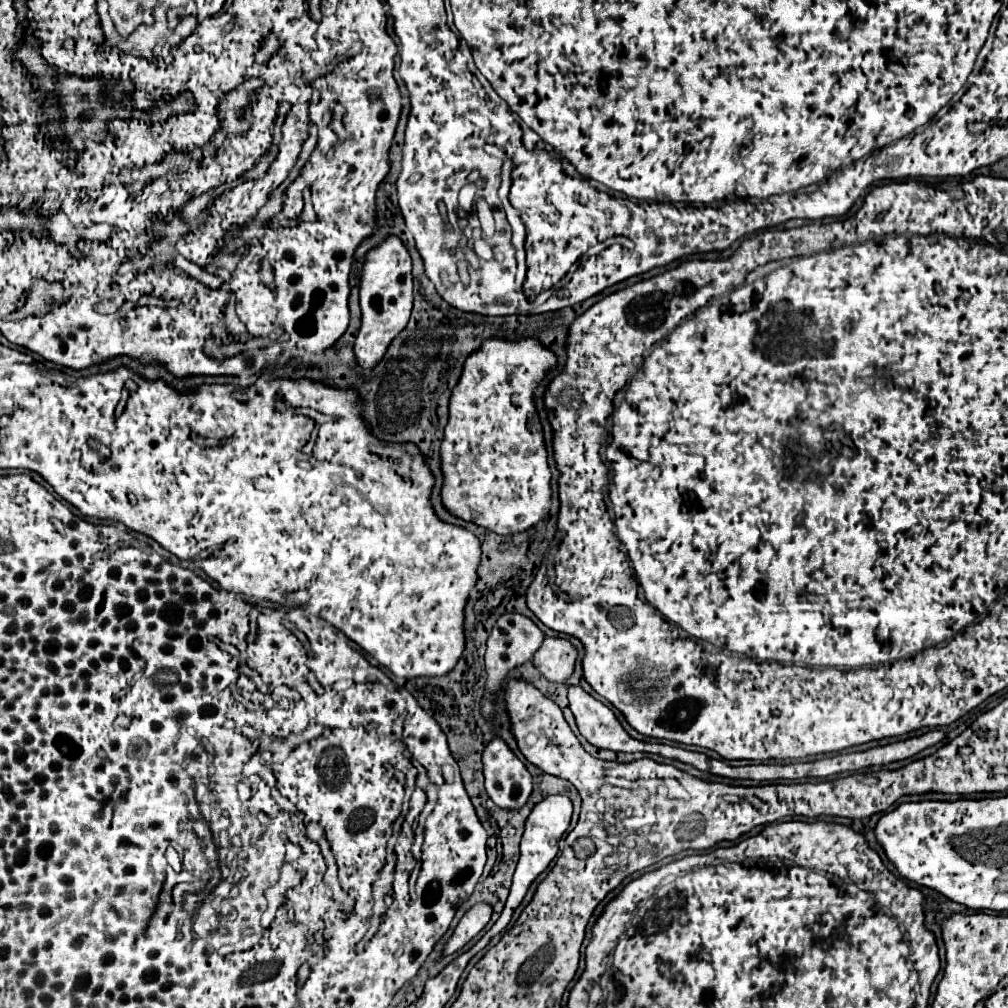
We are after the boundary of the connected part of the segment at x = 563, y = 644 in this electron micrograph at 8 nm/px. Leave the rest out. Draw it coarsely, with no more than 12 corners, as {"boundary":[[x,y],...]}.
{"boundary":[[545,638],[533,656],[549,682],[567,682],[577,648],[567,638]]}

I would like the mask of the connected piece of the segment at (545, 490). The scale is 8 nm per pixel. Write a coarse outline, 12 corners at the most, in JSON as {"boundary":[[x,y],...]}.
{"boundary":[[487,338],[441,444],[443,504],[501,536],[549,514],[533,396],[557,354]]}

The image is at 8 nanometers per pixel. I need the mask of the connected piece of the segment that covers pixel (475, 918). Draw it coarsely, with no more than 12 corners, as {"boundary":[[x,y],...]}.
{"boundary":[[475,904],[461,918],[443,954],[463,948],[491,918],[489,904]]}

